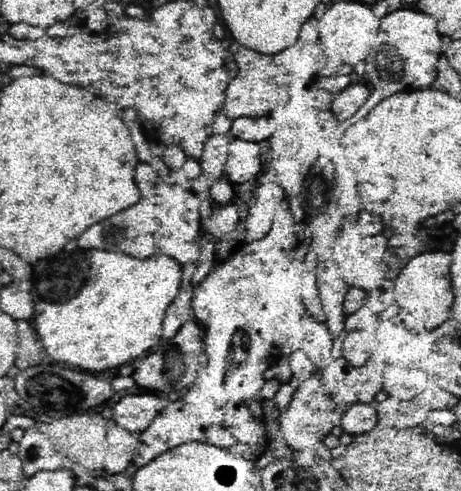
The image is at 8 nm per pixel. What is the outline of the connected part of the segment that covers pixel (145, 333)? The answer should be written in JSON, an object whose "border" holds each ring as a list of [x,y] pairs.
{"border":[[[60,250],[32,262],[28,276],[30,294],[34,300],[34,322],[38,336],[54,360],[74,364],[86,372],[116,368],[136,356],[142,356],[162,338],[162,320],[166,308],[176,296],[180,272],[178,264],[162,254],[138,260],[126,254],[108,250]]]}

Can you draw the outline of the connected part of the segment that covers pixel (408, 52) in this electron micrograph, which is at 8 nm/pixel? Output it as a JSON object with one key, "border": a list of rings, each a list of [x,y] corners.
{"border":[[[401,6],[400,10],[386,14],[380,20],[380,28],[386,34],[386,44],[394,48],[402,62],[404,62],[404,84],[408,88],[430,88],[430,84],[436,80],[436,66],[438,66],[438,54],[442,50],[442,36],[436,30],[436,20],[424,12],[408,10]]]}

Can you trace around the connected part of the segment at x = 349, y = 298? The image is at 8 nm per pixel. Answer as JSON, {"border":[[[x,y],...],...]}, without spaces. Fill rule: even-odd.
{"border":[[[350,288],[348,294],[346,294],[346,298],[344,298],[344,314],[348,316],[348,314],[352,314],[354,310],[362,308],[362,306],[366,304],[366,300],[368,300],[368,294],[366,294],[366,292],[362,292],[362,290],[358,290],[358,288]]]}

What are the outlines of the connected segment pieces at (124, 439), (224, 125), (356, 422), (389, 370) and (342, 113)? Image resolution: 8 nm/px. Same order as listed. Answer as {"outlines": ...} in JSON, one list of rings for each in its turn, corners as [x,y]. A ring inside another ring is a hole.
{"outlines":[[[[112,426],[106,438],[106,458],[104,458],[104,472],[106,474],[122,474],[128,464],[132,462],[140,440],[118,426]]],[[[218,114],[216,118],[214,118],[214,132],[216,134],[224,134],[224,136],[228,136],[228,132],[230,132],[230,128],[232,128],[232,120],[228,118],[228,116],[224,116],[224,114]]],[[[354,402],[340,420],[340,426],[348,434],[358,434],[358,432],[368,432],[376,426],[376,412],[370,404],[366,402]]],[[[386,366],[384,368],[384,390],[400,400],[416,398],[424,388],[430,386],[428,376],[416,368]]],[[[350,84],[340,94],[336,94],[330,112],[334,114],[334,118],[338,122],[344,122],[344,120],[352,118],[358,112],[358,108],[366,102],[368,96],[370,96],[370,92],[366,90],[366,86],[362,86],[362,84]]]]}

